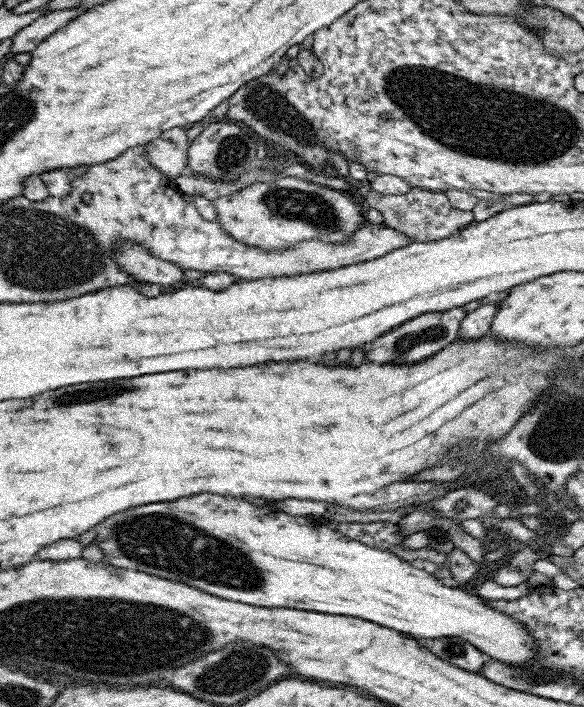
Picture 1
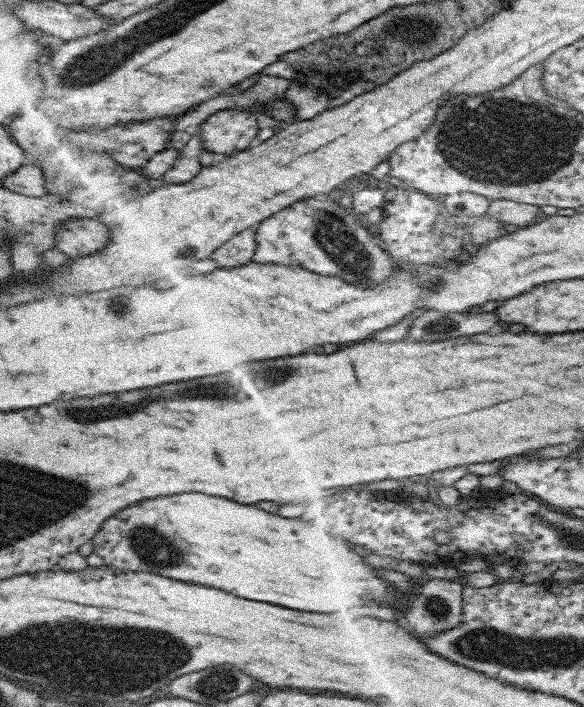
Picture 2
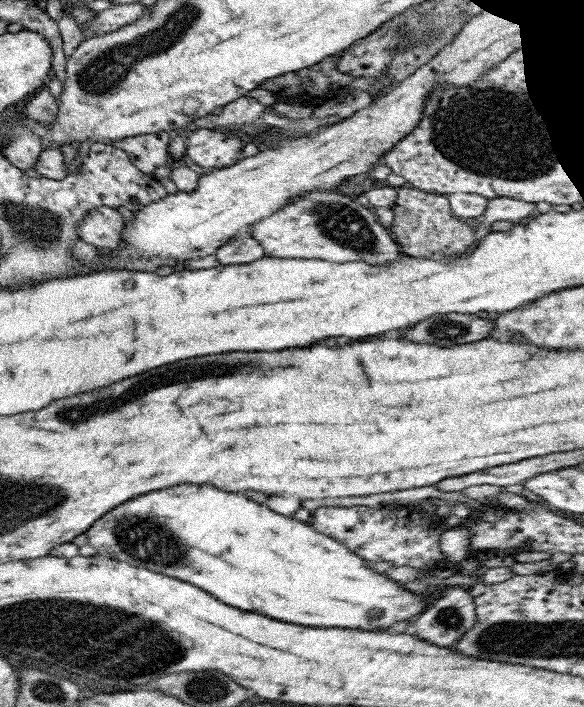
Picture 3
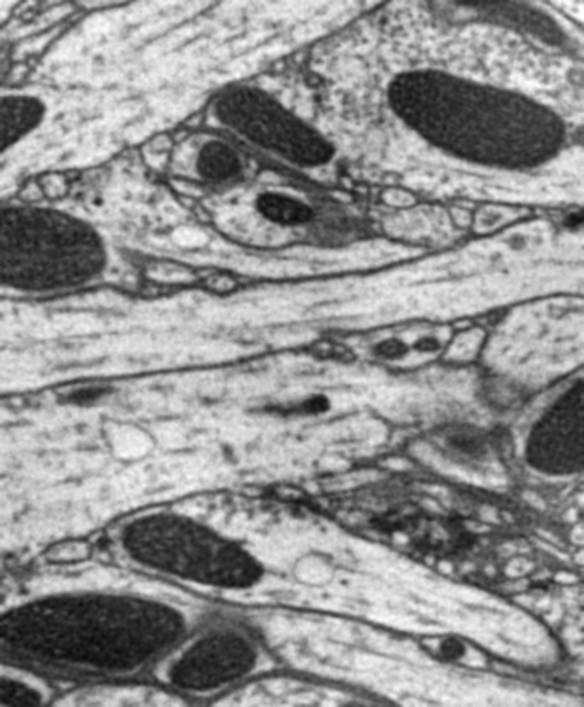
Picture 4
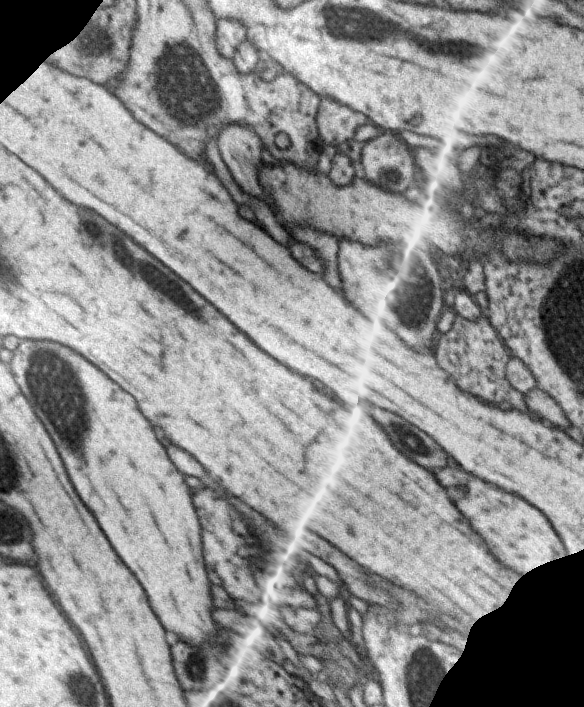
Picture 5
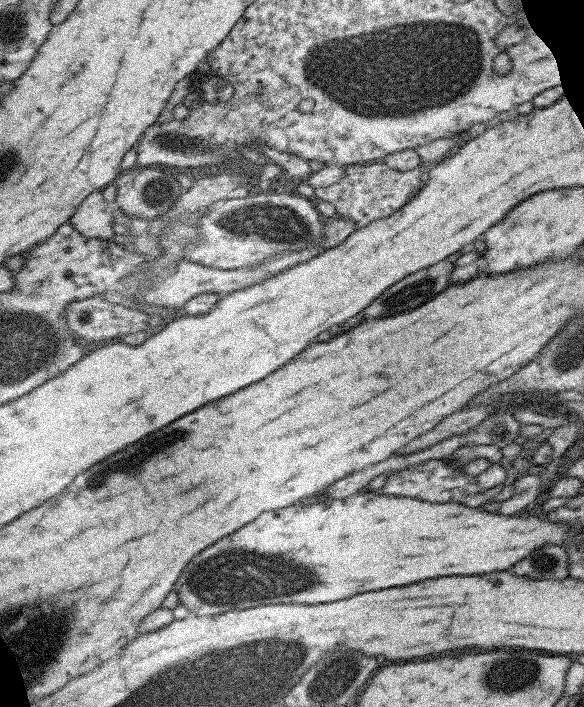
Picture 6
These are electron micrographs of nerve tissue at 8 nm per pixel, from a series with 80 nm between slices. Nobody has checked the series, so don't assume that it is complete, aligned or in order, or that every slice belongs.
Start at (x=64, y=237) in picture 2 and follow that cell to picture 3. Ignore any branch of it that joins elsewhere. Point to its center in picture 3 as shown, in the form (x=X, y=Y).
(x=105, y=228)

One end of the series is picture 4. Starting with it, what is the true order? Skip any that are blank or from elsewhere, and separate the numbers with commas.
4, 1, 6, 5, 3, 2

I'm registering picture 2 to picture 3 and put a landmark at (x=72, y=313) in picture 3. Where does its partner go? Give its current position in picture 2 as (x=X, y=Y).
(x=66, y=324)

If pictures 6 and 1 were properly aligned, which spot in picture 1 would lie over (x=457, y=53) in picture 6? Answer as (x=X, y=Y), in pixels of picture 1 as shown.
(x=560, y=131)

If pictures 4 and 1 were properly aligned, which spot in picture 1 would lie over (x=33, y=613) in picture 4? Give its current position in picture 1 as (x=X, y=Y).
(x=25, y=610)

